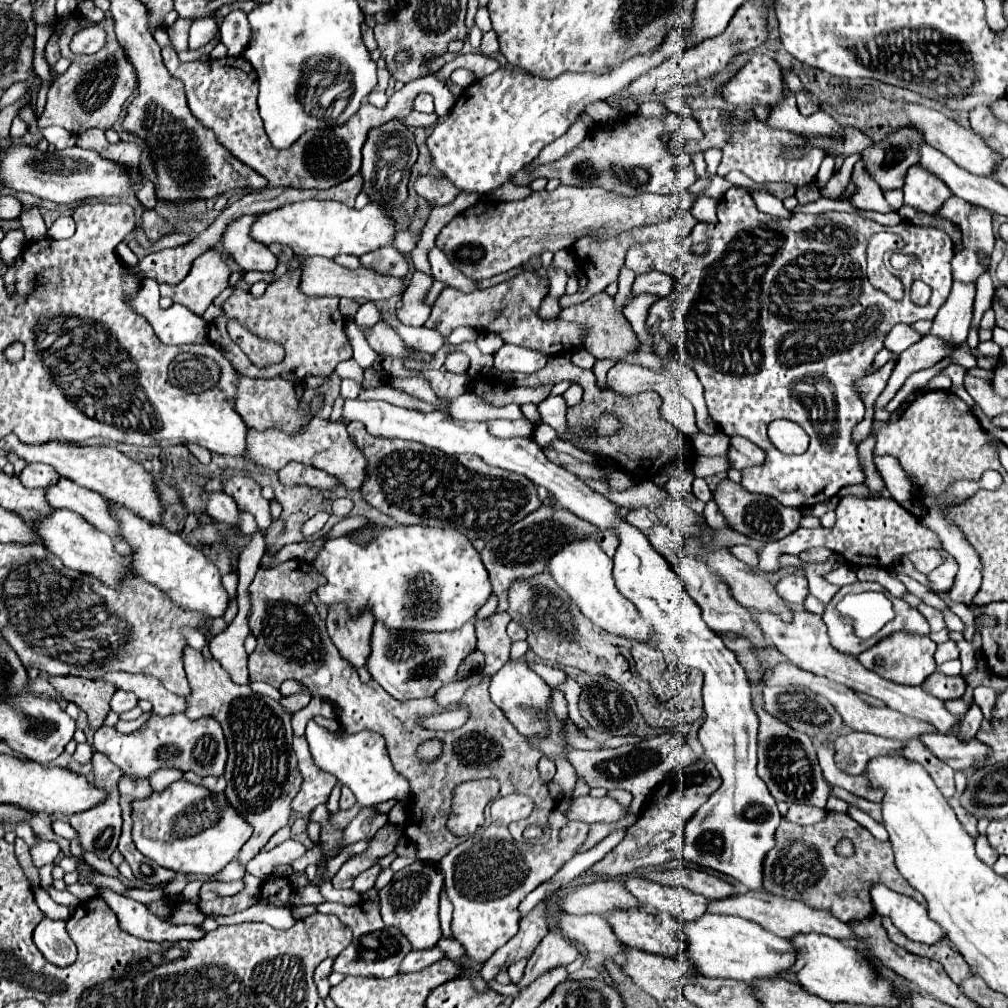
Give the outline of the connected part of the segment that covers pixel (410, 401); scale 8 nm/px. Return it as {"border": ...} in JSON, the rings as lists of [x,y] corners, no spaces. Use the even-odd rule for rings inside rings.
{"border":[[[381,385],[377,389],[361,389],[361,395],[359,399],[383,399],[387,403],[393,403],[397,407],[407,407],[407,409],[413,409],[413,411],[423,411],[423,413],[429,413],[429,411],[437,411],[437,405],[435,403],[427,403],[427,401],[419,401],[411,395],[405,395],[401,391],[395,391],[391,389],[389,385]]]}

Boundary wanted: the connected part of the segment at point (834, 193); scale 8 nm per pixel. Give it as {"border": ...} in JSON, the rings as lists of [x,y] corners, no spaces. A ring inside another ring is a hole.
{"border":[[[861,153],[857,155],[849,155],[843,163],[839,173],[833,175],[825,187],[818,187],[824,198],[836,200],[844,192],[849,184],[851,174],[853,173],[853,165],[861,159]]]}

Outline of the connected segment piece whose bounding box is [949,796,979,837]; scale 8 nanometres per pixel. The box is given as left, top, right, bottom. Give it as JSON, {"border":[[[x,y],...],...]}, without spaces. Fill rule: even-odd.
{"border":[[[952,797],[949,801],[949,804],[955,811],[957,818],[959,819],[960,823],[962,823],[964,829],[968,831],[972,837],[977,837],[979,834],[977,829],[978,820],[962,807],[959,801],[959,797]]]}

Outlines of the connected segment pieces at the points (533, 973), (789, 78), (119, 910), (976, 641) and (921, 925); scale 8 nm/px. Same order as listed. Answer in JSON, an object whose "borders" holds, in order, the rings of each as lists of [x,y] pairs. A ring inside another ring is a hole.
{"borders":[[[[549,931],[543,937],[543,941],[539,943],[539,947],[535,949],[535,953],[529,957],[527,967],[525,967],[523,977],[519,979],[517,987],[521,987],[521,989],[527,987],[529,983],[533,983],[533,979],[547,973],[549,969],[575,961],[577,955],[579,955],[579,951],[575,947],[575,943],[569,943],[569,939],[565,939],[559,931]]],[[[783,69],[781,73],[785,75],[785,77],[783,77],[783,83],[785,83],[785,87],[787,87],[791,93],[799,93],[799,91],[803,89],[803,85],[801,85],[799,77],[797,77],[791,69]]],[[[105,889],[101,897],[117,913],[119,927],[129,935],[135,935],[145,941],[195,941],[205,937],[205,931],[195,925],[171,925],[157,915],[153,915],[147,905],[141,905],[133,899],[127,899],[111,889]]],[[[976,626],[973,640],[959,641],[957,647],[961,651],[961,663],[963,663],[963,673],[961,675],[967,675],[967,673],[971,673],[975,669],[975,655],[982,647],[981,635]]],[[[875,885],[871,889],[871,899],[873,899],[875,911],[881,917],[889,917],[893,925],[909,939],[935,945],[947,937],[945,931],[933,919],[929,919],[927,909],[915,899],[909,899],[891,889],[885,889],[883,885]]]]}

